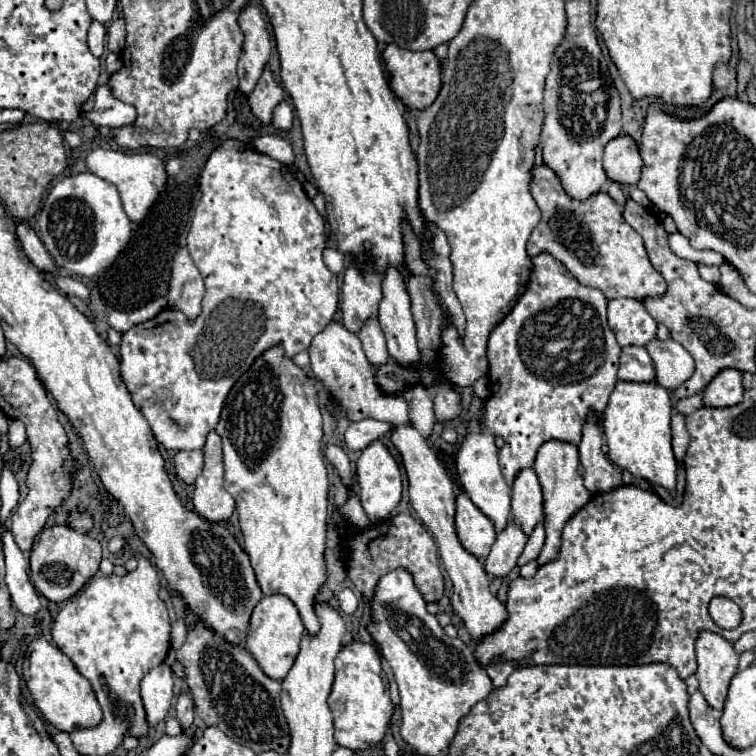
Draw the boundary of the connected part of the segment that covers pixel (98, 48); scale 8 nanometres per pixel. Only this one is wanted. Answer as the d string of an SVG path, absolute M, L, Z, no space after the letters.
M93 21L88 31L87 44L91 53L99 58L105 49L106 29L99 21Z

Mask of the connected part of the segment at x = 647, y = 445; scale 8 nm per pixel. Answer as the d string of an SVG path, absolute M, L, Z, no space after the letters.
M617 381L603 411L603 433L607 437L609 459L635 477L661 485L675 493L677 461L671 451L671 399L669 391L657 383Z

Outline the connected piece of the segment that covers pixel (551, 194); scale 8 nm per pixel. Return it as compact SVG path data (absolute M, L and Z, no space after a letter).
M533 165L529 187L537 207L543 213L543 219L537 223L527 243L529 257L539 253L553 255L581 285L601 289L607 299L631 297L641 301L643 297L665 293L667 285L651 267L641 235L625 223L621 207L607 193L599 191L585 201L571 199L555 171L547 165Z

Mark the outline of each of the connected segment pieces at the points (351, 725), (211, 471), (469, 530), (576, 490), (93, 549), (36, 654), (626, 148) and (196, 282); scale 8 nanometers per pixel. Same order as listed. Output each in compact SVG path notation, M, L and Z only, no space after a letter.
M351 641L349 645L345 645L339 651L339 655L335 659L335 683L333 683L333 689L329 695L329 707L331 707L333 719L335 719L337 745L343 745L351 751L365 751L369 745L377 745L385 737L387 727L389 727L389 719L393 715L393 703L389 699L389 681L383 671L381 657L379 657L373 643Z
M211 431L203 447L205 465L201 477L195 481L193 507L207 521L225 521L231 517L235 503L223 487L223 453L221 437Z
M457 495L457 515L455 515L457 535L461 545L475 557L487 557L491 551L491 545L495 541L495 529L493 521L485 517L473 501L465 495Z
M549 439L537 451L533 469L535 469L535 473L537 473L539 481L541 481L541 487L543 487L545 531L547 531L545 545L543 545L541 555L537 559L539 565L545 565L547 561L551 561L551 559L557 557L559 545L561 545L561 529L563 529L563 525L591 499L591 493L585 489L583 477L577 473L577 467L579 467L579 453L577 453L577 447L573 443Z
M55 525L41 533L31 551L31 581L49 601L61 603L73 597L97 571L101 563L101 543L89 535L77 533L71 527Z
M37 637L29 643L31 655L29 655L29 681L27 689L43 713L45 721L51 723L57 731L75 731L79 727L91 727L97 725L103 719L101 707L95 699L95 693L89 685L89 681L77 671L77 667L71 663L71 659L53 643L49 643L43 637Z
M617 135L605 145L603 155L603 167L607 171L607 177L621 183L621 185L635 185L641 177L641 153L633 137Z
M181 247L175 253L169 281L169 305L183 311L187 319L195 319L201 313L201 299L205 295L205 285L199 269L189 257L189 249Z

